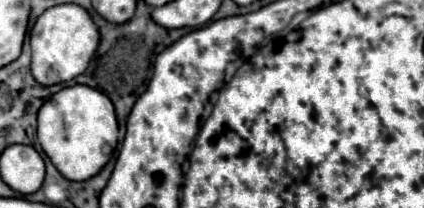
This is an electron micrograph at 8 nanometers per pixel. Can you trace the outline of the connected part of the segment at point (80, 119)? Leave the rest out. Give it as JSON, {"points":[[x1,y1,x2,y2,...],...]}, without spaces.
{"points":[[87,85,65,87,49,97,49,101,39,109,37,137,43,151,63,177,71,181,87,181,103,169,117,147,117,119,113,103,103,91]]}

